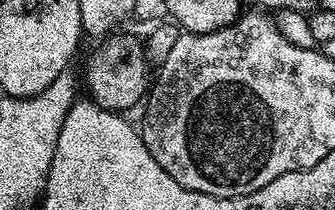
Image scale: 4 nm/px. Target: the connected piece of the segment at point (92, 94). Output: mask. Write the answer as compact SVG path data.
M113 32L103 38L100 45L88 57L88 66L82 73L82 81L88 84L87 96L93 101L97 101L102 109L113 111L128 111L136 104L139 106L145 100L150 89L150 73L148 77L148 67L150 60L148 50L143 40L136 38L132 33Z

